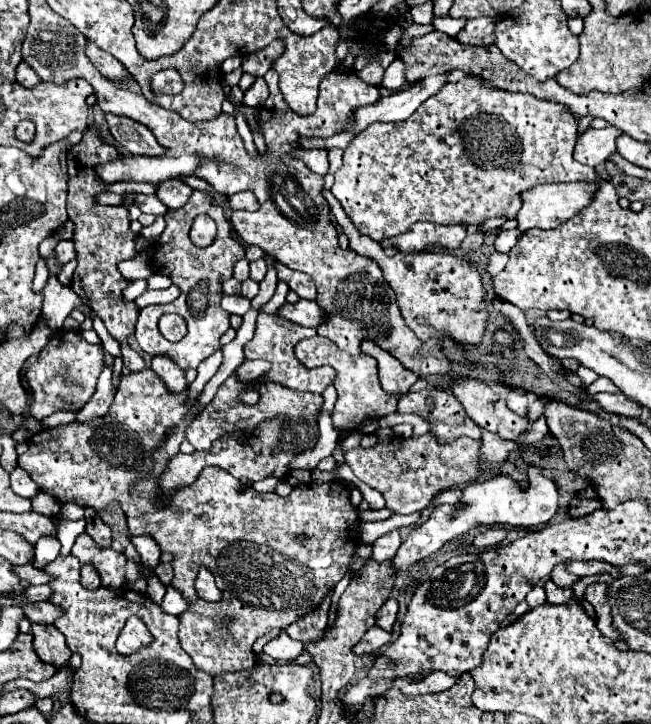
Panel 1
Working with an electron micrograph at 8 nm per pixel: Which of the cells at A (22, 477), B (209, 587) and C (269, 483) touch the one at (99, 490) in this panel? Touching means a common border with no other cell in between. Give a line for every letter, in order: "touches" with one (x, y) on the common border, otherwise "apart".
A: touches (30, 476)
B: touches (215, 581)
C: touches (260, 492)

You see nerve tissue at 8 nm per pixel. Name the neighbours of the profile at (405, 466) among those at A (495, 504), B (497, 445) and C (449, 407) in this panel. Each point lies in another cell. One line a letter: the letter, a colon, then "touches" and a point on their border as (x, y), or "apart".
A: touches (508, 479)
B: touches (485, 458)
C: touches (453, 439)

